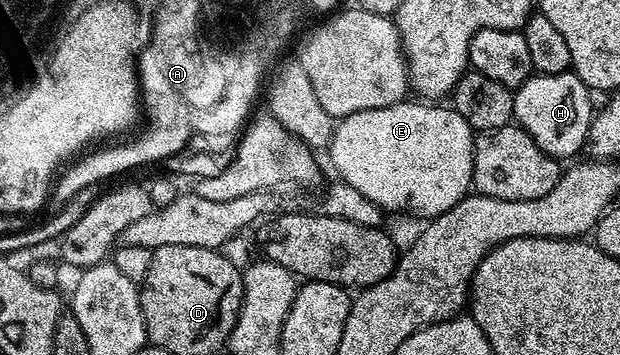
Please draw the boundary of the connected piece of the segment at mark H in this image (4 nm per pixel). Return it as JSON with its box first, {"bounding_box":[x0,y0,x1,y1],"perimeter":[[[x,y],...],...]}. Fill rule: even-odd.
{"bounding_box":[513,70,596,162],"perimeter":[[[569,70],[558,74],[532,74],[514,93],[513,123],[524,128],[526,133],[548,154],[559,162],[569,161],[578,151],[587,147],[590,138],[590,123],[596,115],[595,97],[591,89],[575,72]]]}

